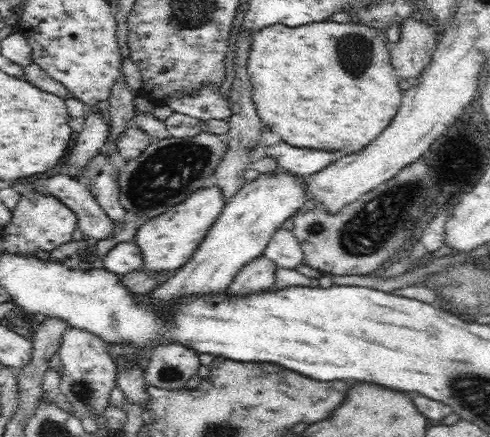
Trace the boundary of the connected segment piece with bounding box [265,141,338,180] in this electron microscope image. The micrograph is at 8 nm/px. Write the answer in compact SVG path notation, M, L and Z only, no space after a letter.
M284 141L265 148L267 156L277 160L278 169L305 180L327 168L338 154L314 148L296 148Z

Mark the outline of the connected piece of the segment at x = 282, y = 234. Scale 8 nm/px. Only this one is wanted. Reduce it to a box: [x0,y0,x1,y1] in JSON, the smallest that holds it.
[263,227,304,269]

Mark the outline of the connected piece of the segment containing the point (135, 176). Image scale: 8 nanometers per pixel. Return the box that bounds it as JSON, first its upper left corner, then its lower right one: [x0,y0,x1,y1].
[118,129,228,219]

